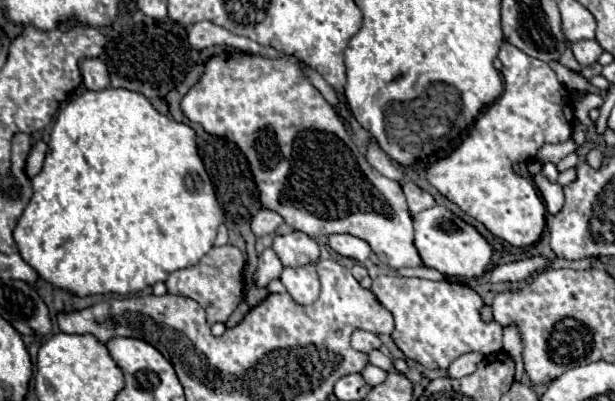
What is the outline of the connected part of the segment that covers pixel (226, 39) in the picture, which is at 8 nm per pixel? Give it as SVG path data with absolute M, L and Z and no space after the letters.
M196 22L190 32L188 32L188 42L194 50L202 50L202 48L208 48L208 46L230 46L234 50L242 50L242 52L258 52L258 54L264 54L264 56L270 56L270 58L276 58L280 56L276 50L272 48L264 48L256 42L252 42L250 38L244 38L244 36L238 36L238 34L232 34L228 30L224 30L222 26L216 26L212 22Z

